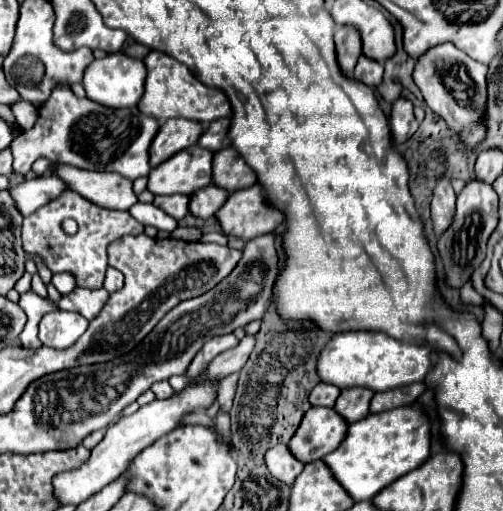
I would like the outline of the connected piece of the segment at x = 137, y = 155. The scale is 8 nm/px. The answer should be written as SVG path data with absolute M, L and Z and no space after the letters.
M59 87L59 91L53 91L51 99L39 107L35 125L27 131L21 131L13 139L13 171L25 175L31 171L31 163L45 157L51 163L67 163L89 171L113 171L129 181L135 181L137 177L147 177L151 171L147 145L151 145L157 129L159 123L139 113L137 107L101 107L87 97L75 97L69 87Z

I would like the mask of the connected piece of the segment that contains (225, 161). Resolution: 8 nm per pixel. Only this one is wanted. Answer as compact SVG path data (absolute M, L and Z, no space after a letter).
M223 149L213 153L213 183L229 193L251 187L257 181L253 169L243 161L243 157L233 149Z

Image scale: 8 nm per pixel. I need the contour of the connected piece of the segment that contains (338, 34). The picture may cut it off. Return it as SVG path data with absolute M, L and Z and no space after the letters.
M341 25L335 31L335 45L337 45L337 61L343 73L351 75L357 63L357 57L361 55L361 33L353 25L351 27Z

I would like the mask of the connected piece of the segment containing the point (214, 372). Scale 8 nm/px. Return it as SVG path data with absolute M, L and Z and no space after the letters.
M245 335L237 347L233 347L231 351L225 351L223 355L217 355L213 361L211 361L211 367L207 369L207 377L213 377L213 379L223 379L231 373L237 373L245 359L251 355L255 347L255 337L253 335Z

